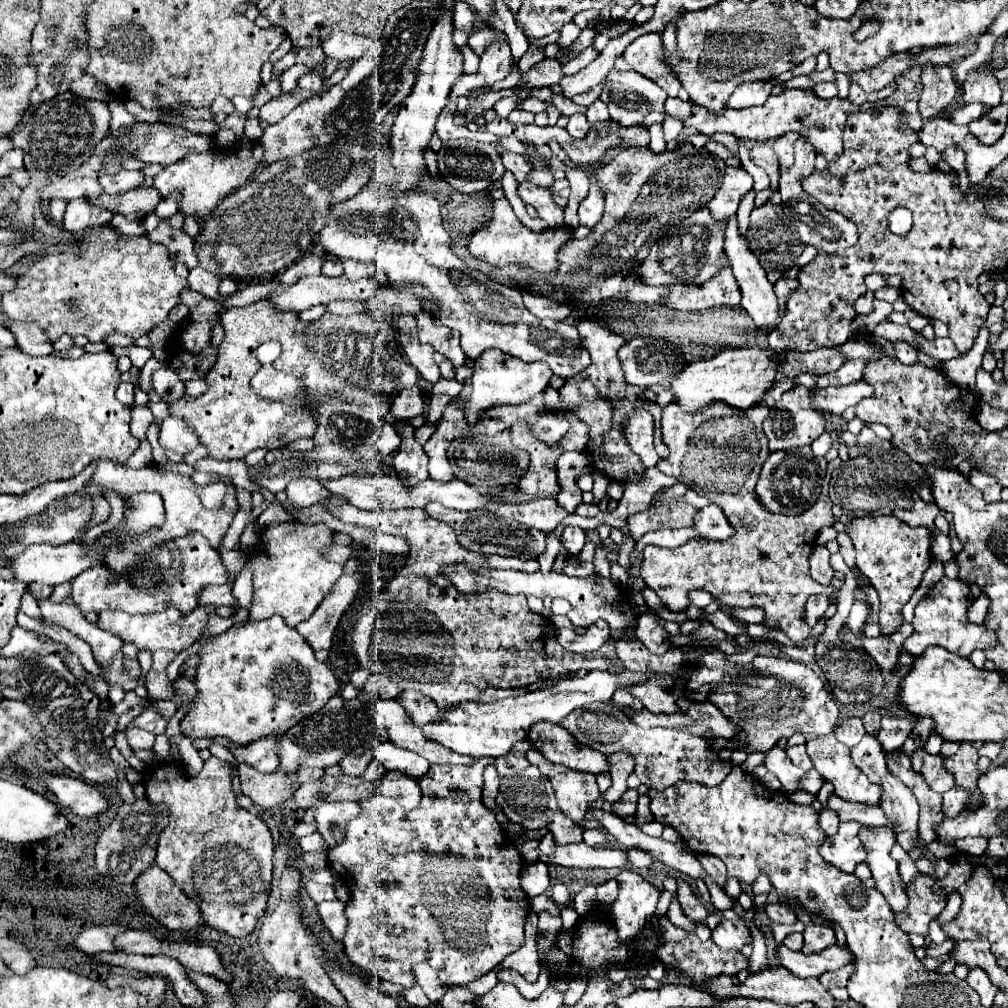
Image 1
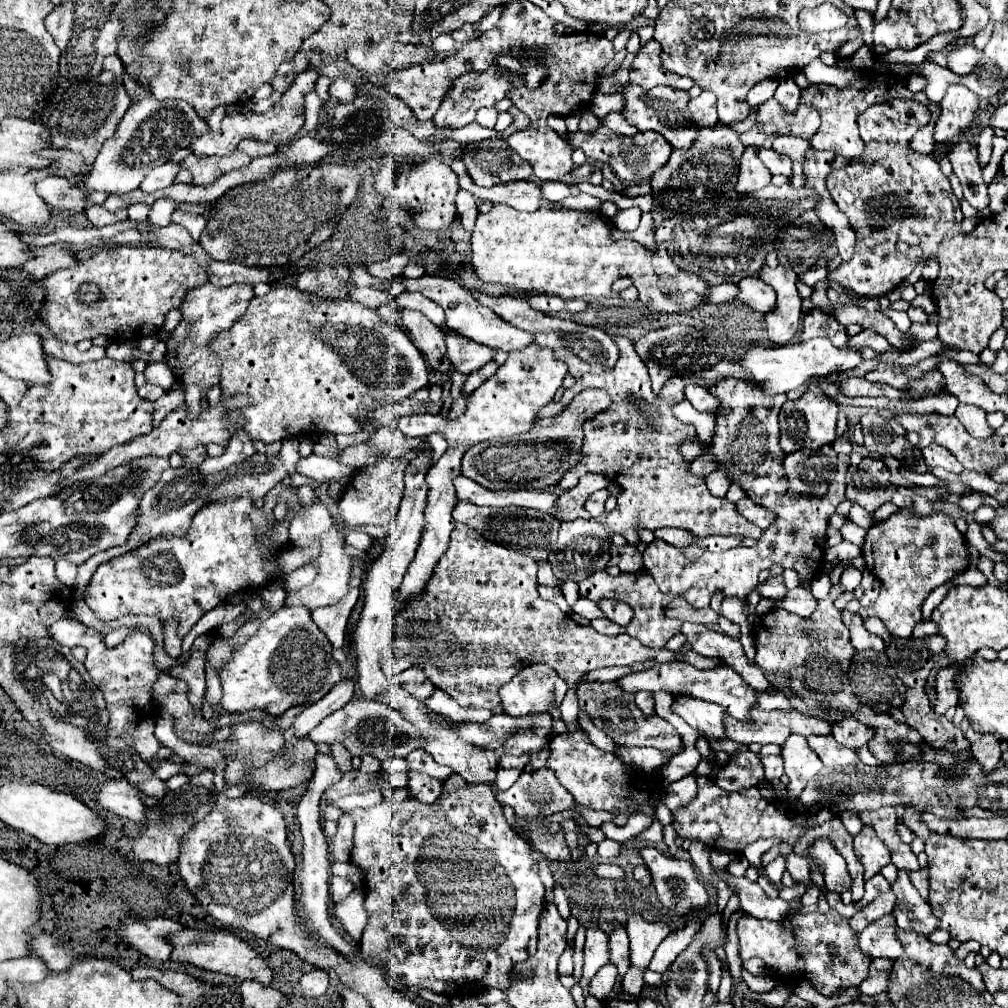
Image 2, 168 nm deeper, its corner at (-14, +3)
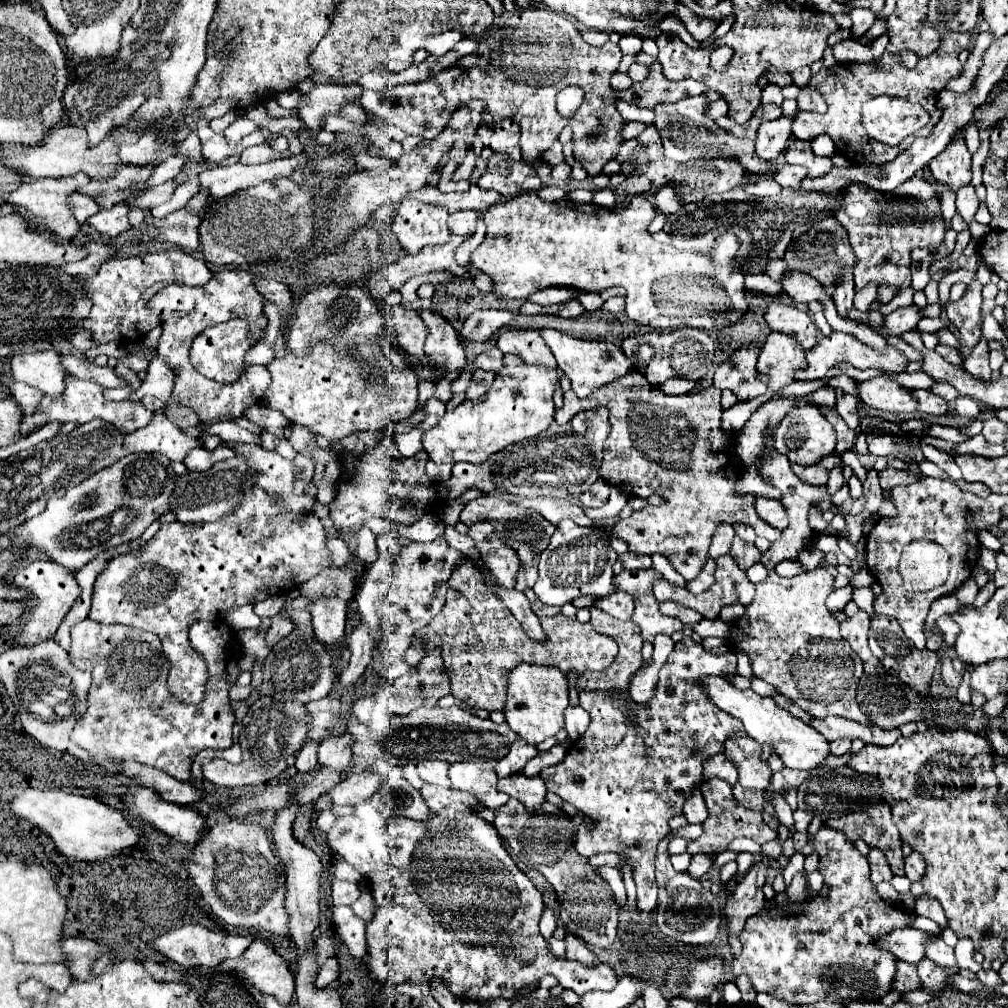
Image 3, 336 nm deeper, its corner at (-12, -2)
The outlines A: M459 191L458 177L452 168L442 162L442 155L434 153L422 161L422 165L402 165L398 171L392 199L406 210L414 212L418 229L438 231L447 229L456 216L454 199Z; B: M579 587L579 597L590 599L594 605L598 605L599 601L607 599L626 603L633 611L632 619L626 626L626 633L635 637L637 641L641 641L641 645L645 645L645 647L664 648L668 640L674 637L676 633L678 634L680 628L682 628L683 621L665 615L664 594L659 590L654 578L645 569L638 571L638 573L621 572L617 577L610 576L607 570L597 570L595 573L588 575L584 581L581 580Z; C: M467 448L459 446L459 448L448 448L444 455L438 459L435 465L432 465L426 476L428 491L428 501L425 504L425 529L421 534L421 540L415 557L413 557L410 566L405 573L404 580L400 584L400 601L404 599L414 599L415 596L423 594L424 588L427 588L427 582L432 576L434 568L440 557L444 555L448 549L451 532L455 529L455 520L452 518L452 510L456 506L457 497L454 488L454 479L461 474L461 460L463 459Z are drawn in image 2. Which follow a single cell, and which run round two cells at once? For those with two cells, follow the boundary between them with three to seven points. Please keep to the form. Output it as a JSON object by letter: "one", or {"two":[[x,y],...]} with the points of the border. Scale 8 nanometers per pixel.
{"A":"one","B":"one","C":"one"}

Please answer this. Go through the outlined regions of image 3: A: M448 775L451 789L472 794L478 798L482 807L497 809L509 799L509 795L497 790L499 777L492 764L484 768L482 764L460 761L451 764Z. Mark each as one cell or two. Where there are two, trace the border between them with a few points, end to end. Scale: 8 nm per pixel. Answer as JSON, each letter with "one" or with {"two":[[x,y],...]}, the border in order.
{"A":"one"}

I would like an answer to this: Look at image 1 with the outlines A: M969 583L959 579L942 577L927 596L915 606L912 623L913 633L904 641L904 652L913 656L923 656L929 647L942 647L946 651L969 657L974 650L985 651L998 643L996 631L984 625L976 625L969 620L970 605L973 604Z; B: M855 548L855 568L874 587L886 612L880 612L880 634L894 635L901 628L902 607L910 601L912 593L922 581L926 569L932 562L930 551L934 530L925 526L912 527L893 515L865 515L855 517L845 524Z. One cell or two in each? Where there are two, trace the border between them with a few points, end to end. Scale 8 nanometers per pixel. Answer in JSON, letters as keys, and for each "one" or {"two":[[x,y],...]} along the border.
{"A":"one","B":"one"}

